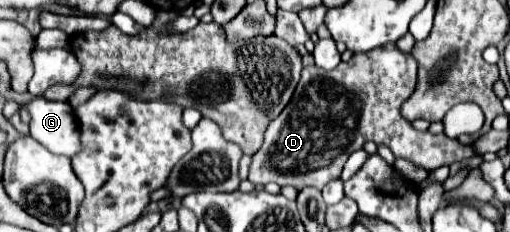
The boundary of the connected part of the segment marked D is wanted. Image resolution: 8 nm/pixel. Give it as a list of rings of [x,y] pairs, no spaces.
[[[393,42],[385,48],[375,48],[365,54],[353,54],[349,62],[341,62],[335,70],[325,72],[317,66],[307,66],[301,74],[301,80],[295,88],[291,102],[285,110],[267,126],[265,142],[259,152],[253,154],[253,162],[249,166],[249,180],[255,186],[265,186],[275,182],[279,186],[293,186],[303,190],[307,186],[323,188],[331,180],[341,176],[341,170],[351,152],[363,148],[365,142],[375,142],[377,146],[387,146],[395,154],[395,158],[409,160],[415,166],[425,170],[437,170],[439,166],[449,166],[457,160],[473,156],[471,146],[463,146],[459,140],[451,140],[445,134],[419,132],[407,122],[399,108],[413,94],[417,82],[417,60],[411,54],[403,54]]]

